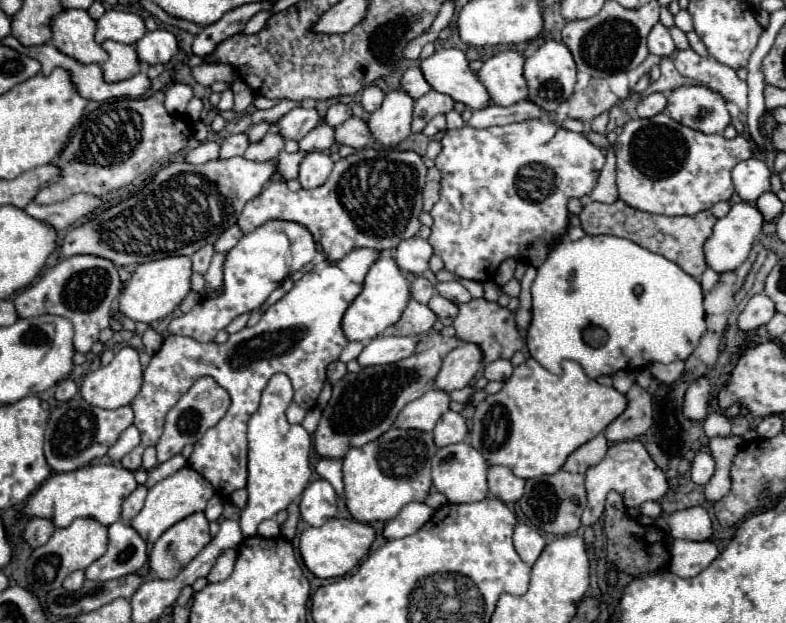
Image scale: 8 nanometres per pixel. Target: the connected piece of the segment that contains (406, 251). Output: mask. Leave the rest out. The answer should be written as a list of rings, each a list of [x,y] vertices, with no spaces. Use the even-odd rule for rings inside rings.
[[[411,237],[399,243],[395,249],[395,261],[403,271],[421,275],[423,271],[429,269],[429,259],[433,257],[433,247],[429,241],[421,237]]]

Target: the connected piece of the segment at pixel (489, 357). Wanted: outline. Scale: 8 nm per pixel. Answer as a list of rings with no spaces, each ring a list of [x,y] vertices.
[[[471,299],[469,303],[459,305],[459,315],[453,321],[453,327],[457,329],[457,337],[465,343],[475,343],[483,351],[483,361],[495,361],[495,359],[511,359],[517,351],[523,349],[523,339],[519,335],[515,315],[509,309],[499,307],[493,301],[487,299]]]

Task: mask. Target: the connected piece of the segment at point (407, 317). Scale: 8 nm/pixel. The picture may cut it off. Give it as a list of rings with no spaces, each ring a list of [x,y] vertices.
[[[411,299],[401,319],[393,325],[393,335],[407,335],[407,337],[421,335],[421,333],[431,331],[435,321],[437,321],[437,315],[433,315],[433,311],[429,311],[427,305]]]

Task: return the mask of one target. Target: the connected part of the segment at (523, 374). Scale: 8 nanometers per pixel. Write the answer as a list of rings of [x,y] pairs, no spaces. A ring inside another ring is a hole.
[[[529,357],[523,365],[515,367],[513,375],[505,381],[503,389],[495,395],[487,395],[475,409],[473,431],[469,435],[469,443],[481,451],[489,465],[505,465],[517,477],[531,479],[539,475],[551,475],[561,469],[565,459],[583,443],[591,441],[599,433],[605,431],[621,411],[625,411],[627,399],[615,387],[599,385],[595,379],[589,379],[579,363],[565,361],[563,375],[553,375],[545,367],[541,367],[533,357]]]

